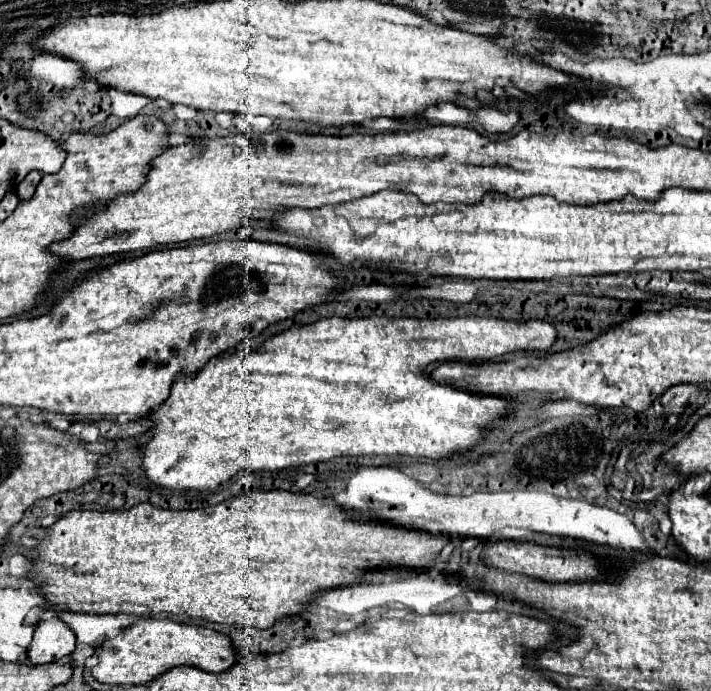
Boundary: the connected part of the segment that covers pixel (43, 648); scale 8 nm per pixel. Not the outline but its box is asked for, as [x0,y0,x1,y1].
[27,617,75,665]

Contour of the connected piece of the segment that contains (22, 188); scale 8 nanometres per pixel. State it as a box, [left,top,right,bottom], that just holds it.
[17,171,41,201]

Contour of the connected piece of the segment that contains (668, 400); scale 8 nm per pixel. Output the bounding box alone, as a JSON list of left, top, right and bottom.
[661,385,695,415]

